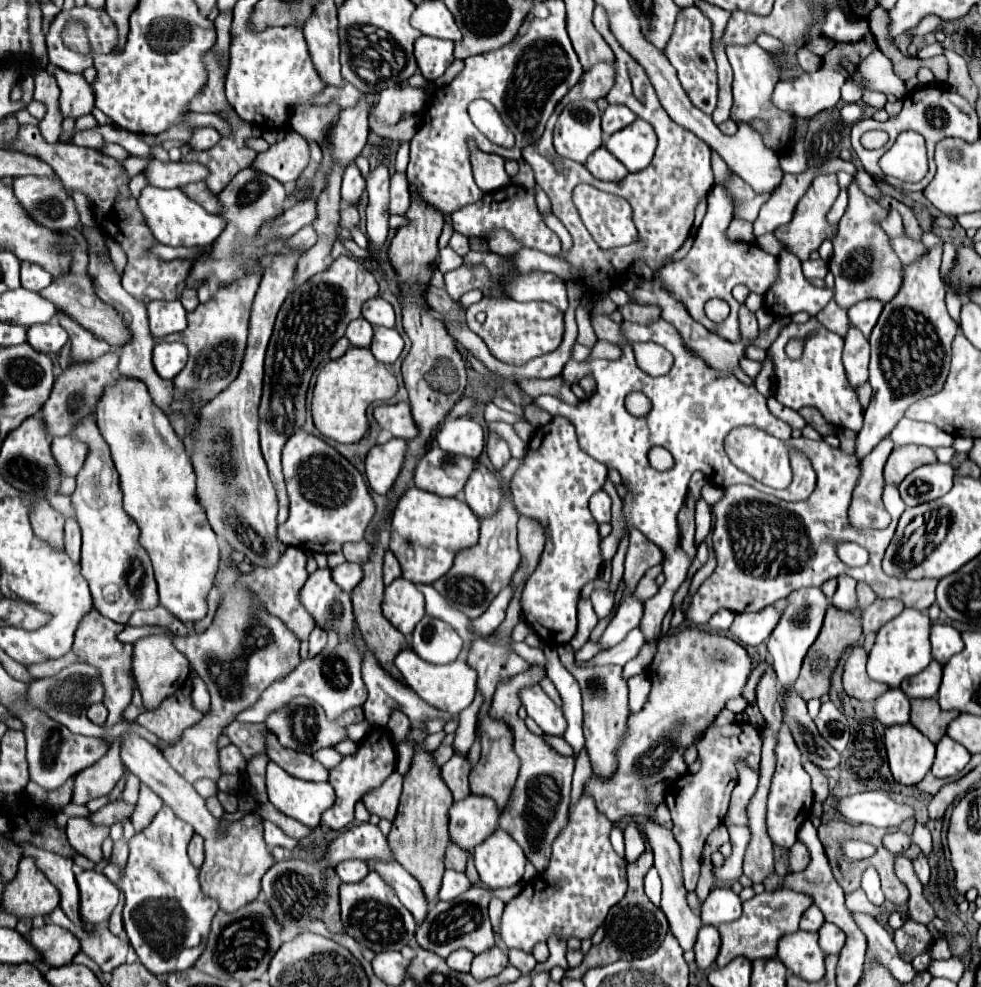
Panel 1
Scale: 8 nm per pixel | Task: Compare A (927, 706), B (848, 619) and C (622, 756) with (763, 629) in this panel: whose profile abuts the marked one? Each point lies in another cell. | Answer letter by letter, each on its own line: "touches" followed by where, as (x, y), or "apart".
A: apart
B: apart
C: touches (735, 640)

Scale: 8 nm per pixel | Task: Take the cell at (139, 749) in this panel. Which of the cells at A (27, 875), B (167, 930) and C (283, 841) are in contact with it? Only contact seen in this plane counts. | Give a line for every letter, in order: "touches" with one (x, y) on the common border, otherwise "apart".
A: apart
B: touches (204, 893)
C: touches (263, 837)

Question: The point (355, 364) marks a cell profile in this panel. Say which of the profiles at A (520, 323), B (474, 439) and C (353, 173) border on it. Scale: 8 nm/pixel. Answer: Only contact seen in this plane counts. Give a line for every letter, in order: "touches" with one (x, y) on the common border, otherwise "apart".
A: apart
B: apart
C: apart

